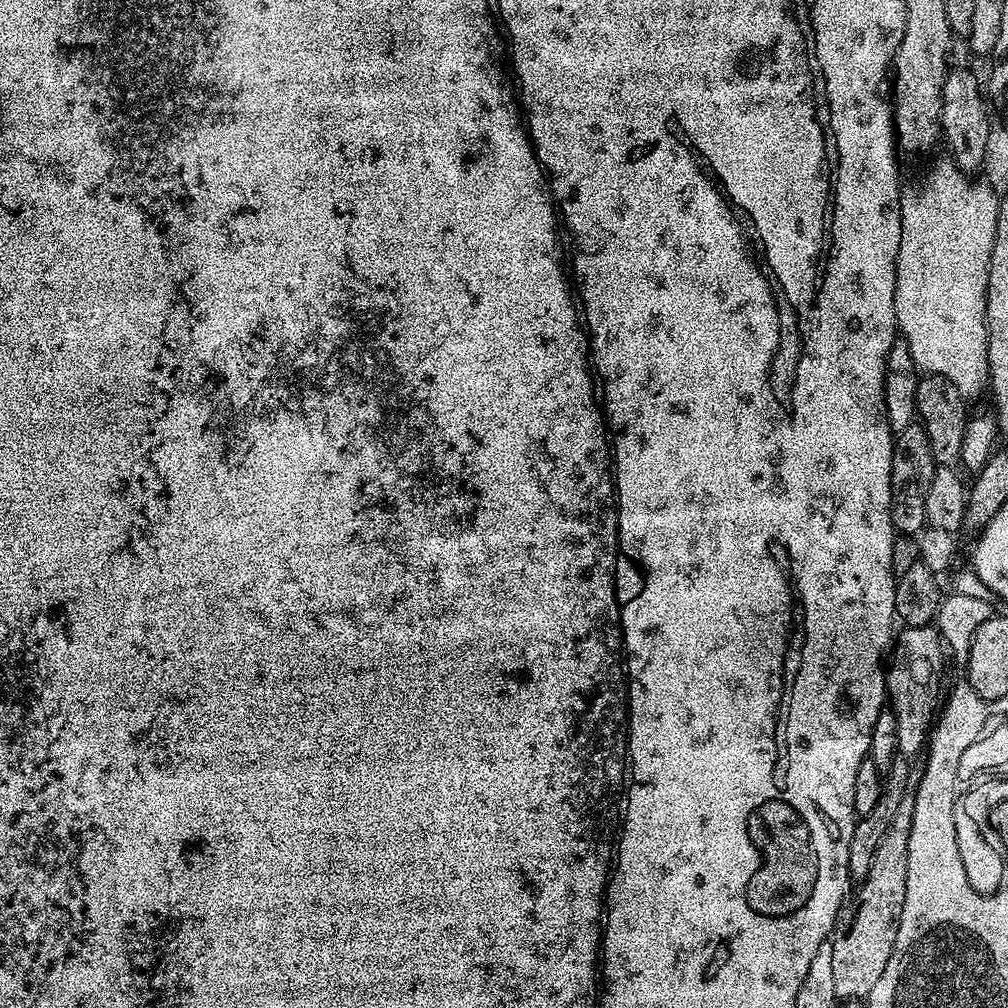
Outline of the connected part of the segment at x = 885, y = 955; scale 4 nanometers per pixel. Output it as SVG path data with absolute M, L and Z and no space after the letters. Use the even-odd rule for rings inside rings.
M916 762L909 767L906 778L906 792L890 830L882 834L878 850L874 850L874 862L870 862L870 872L859 881L856 897L847 905L846 911L832 927L831 942L834 954L834 994L841 1001L863 1001L874 990L898 938L898 926L902 906L906 902L906 870L908 869L908 843L910 842L910 822L914 818L914 795L920 776L924 773L923 763Z

